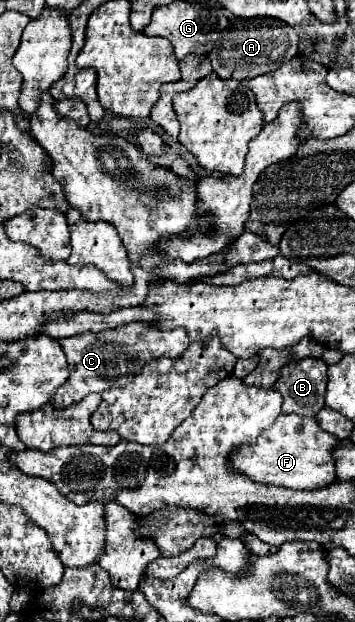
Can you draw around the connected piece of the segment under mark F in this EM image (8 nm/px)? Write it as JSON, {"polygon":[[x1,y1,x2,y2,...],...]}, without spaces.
{"polygon":[[280,414,272,428,264,430,252,446,240,446,230,464,234,470,246,474,254,482,286,486,298,490,316,490,336,482,336,436,324,432,316,418,304,418,296,414]]}

